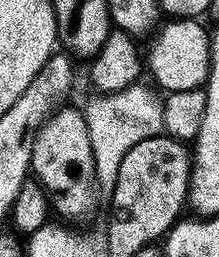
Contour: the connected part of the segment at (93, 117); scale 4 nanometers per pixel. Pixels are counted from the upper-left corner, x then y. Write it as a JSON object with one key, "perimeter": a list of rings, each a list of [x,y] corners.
{"perimeter":[[[136,83],[119,92],[96,94],[83,110],[93,146],[96,186],[102,194],[109,195],[115,189],[121,159],[128,153],[129,148],[143,139],[162,134],[162,98],[143,86],[143,83]]]}

